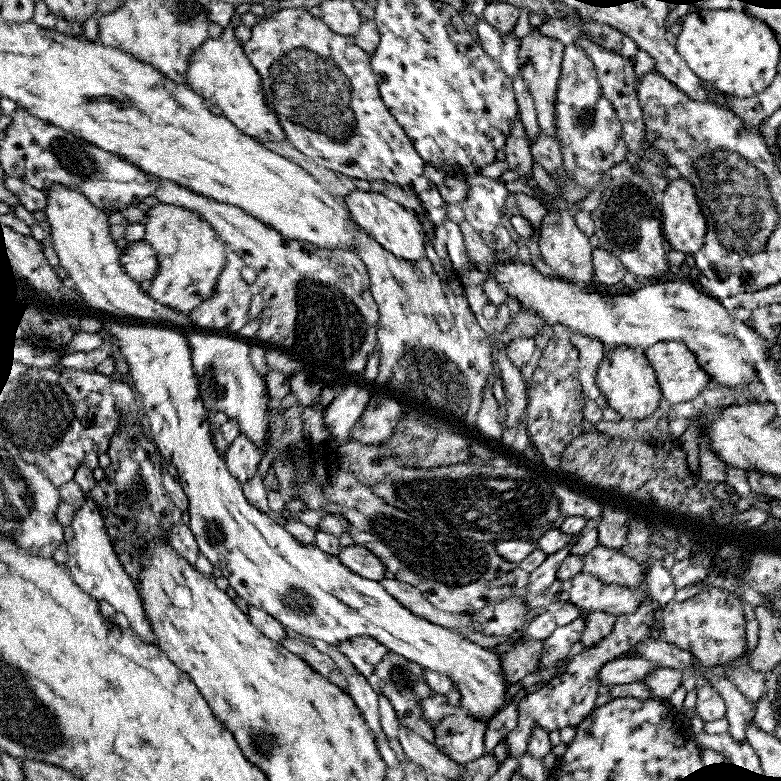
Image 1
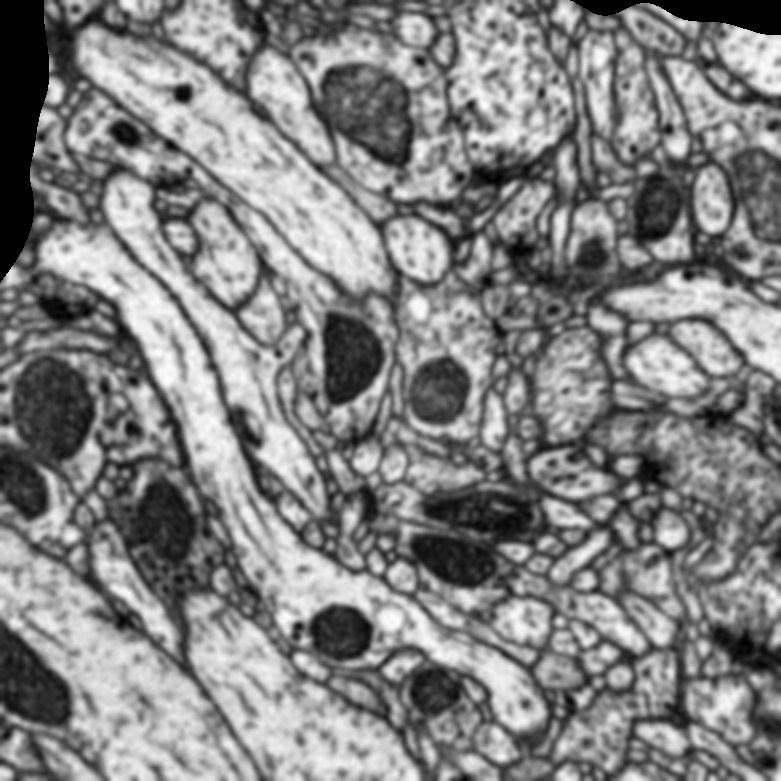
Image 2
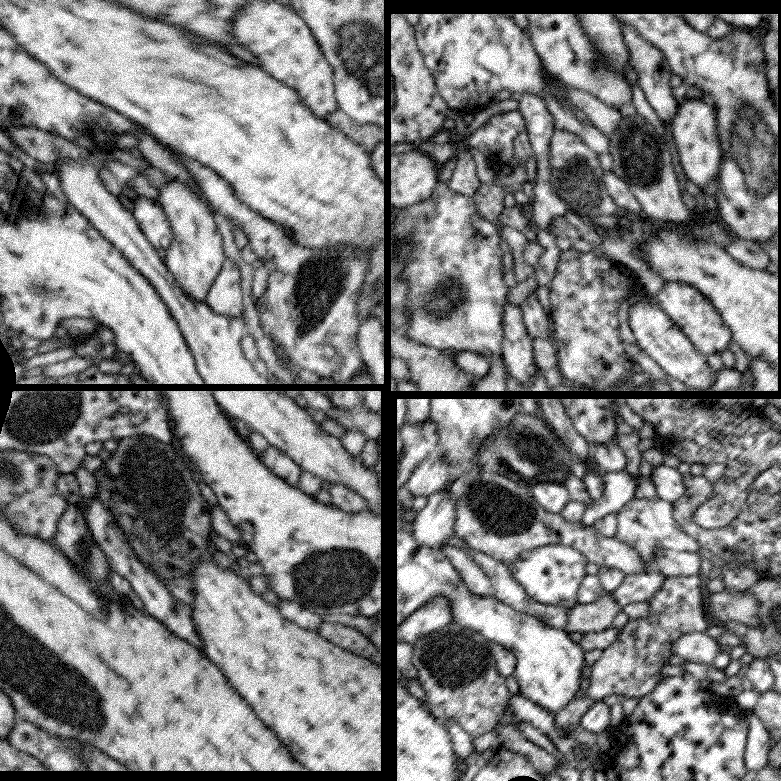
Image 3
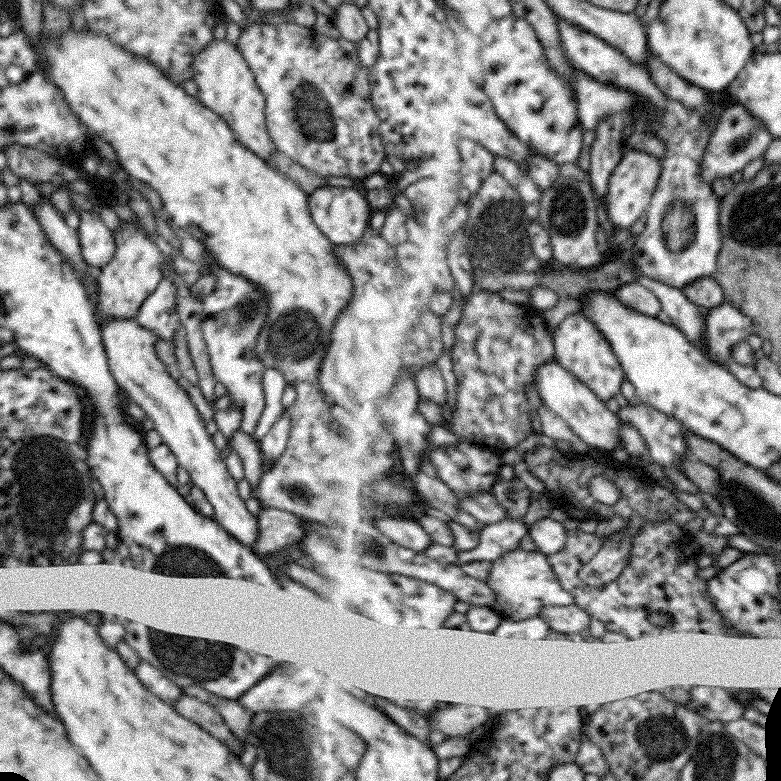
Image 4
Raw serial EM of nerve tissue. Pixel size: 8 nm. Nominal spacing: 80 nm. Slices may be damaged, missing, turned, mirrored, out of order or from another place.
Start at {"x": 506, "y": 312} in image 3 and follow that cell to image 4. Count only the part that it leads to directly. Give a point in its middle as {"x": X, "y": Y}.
{"x": 407, "y": 428}

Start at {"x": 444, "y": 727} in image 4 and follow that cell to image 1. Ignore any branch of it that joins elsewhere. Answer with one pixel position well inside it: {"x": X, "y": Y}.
{"x": 522, "y": 659}

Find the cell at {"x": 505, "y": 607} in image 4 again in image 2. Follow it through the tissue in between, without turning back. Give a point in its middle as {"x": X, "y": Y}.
{"x": 645, "y": 570}

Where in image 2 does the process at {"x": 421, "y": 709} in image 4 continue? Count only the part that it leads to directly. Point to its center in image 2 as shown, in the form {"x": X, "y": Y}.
{"x": 522, "y": 621}

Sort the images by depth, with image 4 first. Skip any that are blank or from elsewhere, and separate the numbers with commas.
4, 3, 2, 1

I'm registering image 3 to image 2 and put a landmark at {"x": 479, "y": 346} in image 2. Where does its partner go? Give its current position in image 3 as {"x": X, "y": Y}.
{"x": 484, "y": 248}

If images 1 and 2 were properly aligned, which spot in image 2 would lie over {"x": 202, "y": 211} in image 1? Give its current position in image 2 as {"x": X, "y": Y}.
{"x": 240, "y": 209}

